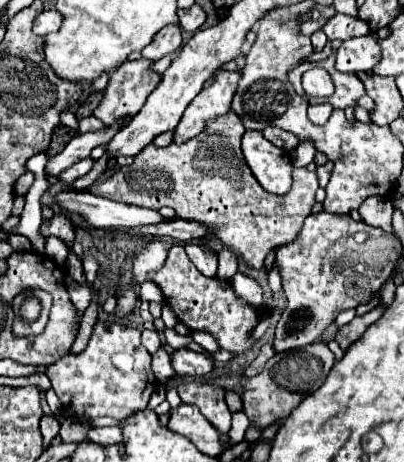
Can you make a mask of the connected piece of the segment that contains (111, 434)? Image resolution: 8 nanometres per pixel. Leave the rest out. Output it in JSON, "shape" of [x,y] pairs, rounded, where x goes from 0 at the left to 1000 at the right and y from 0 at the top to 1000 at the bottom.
{"shape":[[[292,922],[277,926],[223,926],[213,935],[213,952],[267,965],[267,961],[297,961],[302,957],[302,931]]]}

